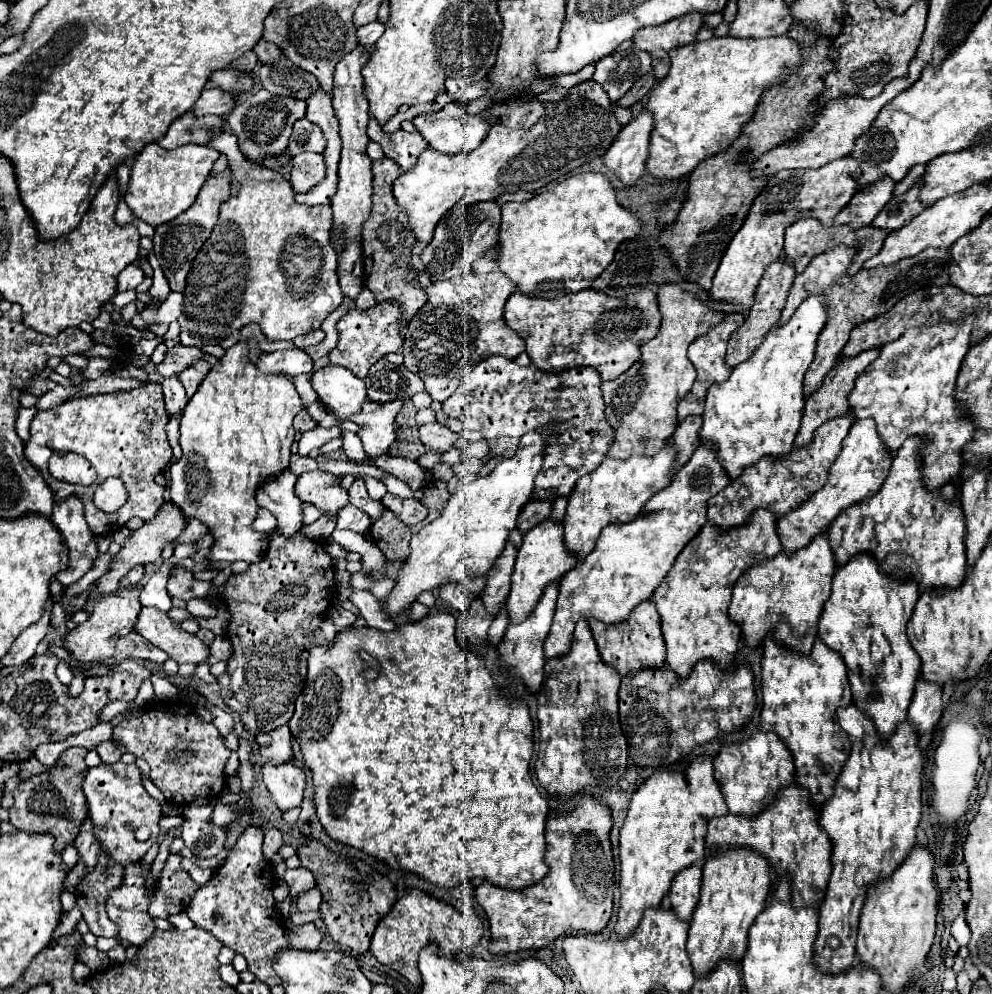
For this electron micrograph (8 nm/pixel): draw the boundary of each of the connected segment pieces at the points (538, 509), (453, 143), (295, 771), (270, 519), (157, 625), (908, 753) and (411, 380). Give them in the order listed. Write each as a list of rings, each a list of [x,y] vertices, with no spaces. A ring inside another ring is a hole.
[[[530,501],[530,503],[526,503],[526,507],[518,515],[518,529],[522,533],[530,531],[532,527],[536,527],[536,523],[544,523],[550,517],[550,511],[552,511],[550,501]]]
[[[448,103],[438,113],[418,115],[412,123],[430,149],[446,155],[474,151],[490,129],[486,119],[466,113],[458,103]]]
[[[294,761],[284,765],[264,765],[262,779],[272,795],[272,801],[282,813],[302,803],[306,779],[304,779],[304,771],[296,767]]]
[[[260,509],[258,517],[254,521],[254,529],[262,531],[262,533],[270,533],[270,531],[274,531],[274,527],[276,527],[274,515],[270,511],[266,511],[266,509]]]
[[[142,607],[132,631],[142,635],[154,647],[166,651],[168,657],[174,659],[178,665],[200,665],[210,655],[210,649],[196,635],[186,633],[178,621],[170,619],[156,607]]]
[[[848,705],[838,709],[838,719],[842,729],[850,735],[852,751],[842,767],[842,773],[834,785],[834,797],[824,803],[820,811],[820,827],[828,833],[832,841],[832,875],[828,881],[826,899],[820,907],[818,937],[814,941],[814,965],[822,973],[838,975],[848,971],[854,965],[856,951],[856,931],[858,917],[866,903],[866,891],[878,875],[890,875],[902,859],[910,853],[910,847],[916,845],[916,827],[920,821],[920,785],[922,785],[922,751],[918,747],[918,737],[912,731],[910,723],[898,725],[898,731],[884,743],[880,741],[874,723],[856,707]]]
[[[380,359],[370,367],[370,375],[364,379],[368,399],[386,403],[394,399],[408,401],[414,393],[424,391],[424,385],[418,375],[406,371],[406,367],[398,367],[394,363],[388,363],[386,359]]]

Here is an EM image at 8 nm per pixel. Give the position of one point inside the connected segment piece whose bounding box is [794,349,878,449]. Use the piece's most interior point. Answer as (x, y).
(829, 400)

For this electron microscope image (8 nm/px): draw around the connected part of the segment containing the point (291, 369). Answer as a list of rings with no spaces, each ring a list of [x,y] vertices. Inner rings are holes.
[[[296,347],[290,351],[266,353],[256,361],[256,367],[266,375],[286,375],[288,379],[294,379],[312,371],[312,359],[302,347]]]

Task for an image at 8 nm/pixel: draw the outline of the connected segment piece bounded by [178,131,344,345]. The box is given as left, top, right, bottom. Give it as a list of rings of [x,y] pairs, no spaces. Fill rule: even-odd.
[[[226,131],[226,133],[214,133],[214,139],[212,139],[212,147],[220,153],[224,153],[230,163],[230,171],[232,171],[232,193],[230,193],[230,199],[226,203],[222,203],[220,207],[220,217],[218,217],[218,225],[216,229],[212,231],[210,239],[202,245],[200,253],[196,255],[194,259],[194,265],[186,277],[186,289],[184,289],[184,303],[182,303],[182,317],[178,319],[180,323],[180,343],[182,345],[194,345],[190,343],[190,337],[200,337],[200,339],[210,339],[214,343],[220,343],[224,341],[226,337],[230,337],[236,329],[242,329],[244,325],[250,325],[250,323],[256,323],[260,325],[266,341],[292,341],[296,335],[306,335],[310,331],[316,331],[320,329],[322,321],[342,305],[342,291],[340,291],[340,285],[338,285],[338,275],[336,275],[336,267],[338,267],[338,255],[334,251],[334,247],[330,245],[330,225],[332,225],[332,219],[330,219],[330,205],[314,205],[314,207],[308,207],[308,205],[298,205],[294,201],[294,189],[290,185],[290,181],[286,181],[284,177],[278,177],[274,169],[268,169],[264,165],[254,165],[252,161],[248,163],[246,157],[240,153],[238,149],[238,139],[234,133]]]

